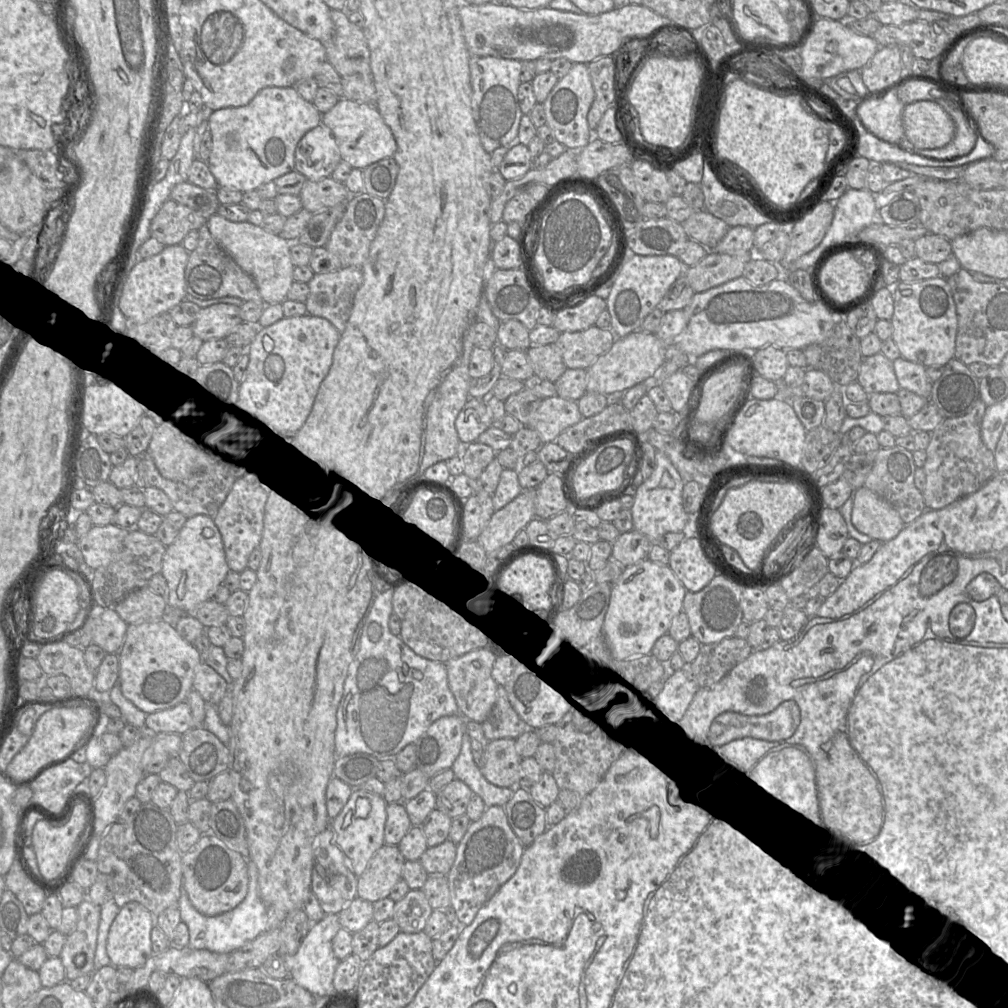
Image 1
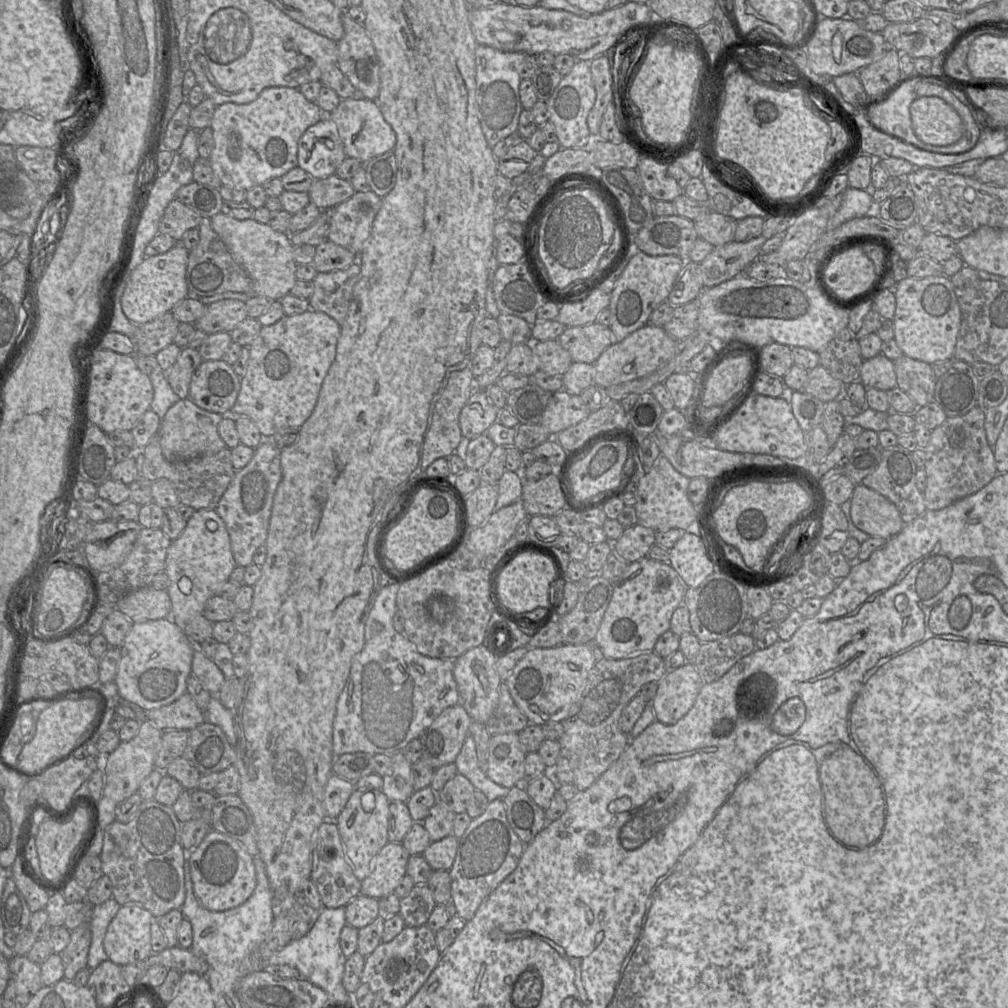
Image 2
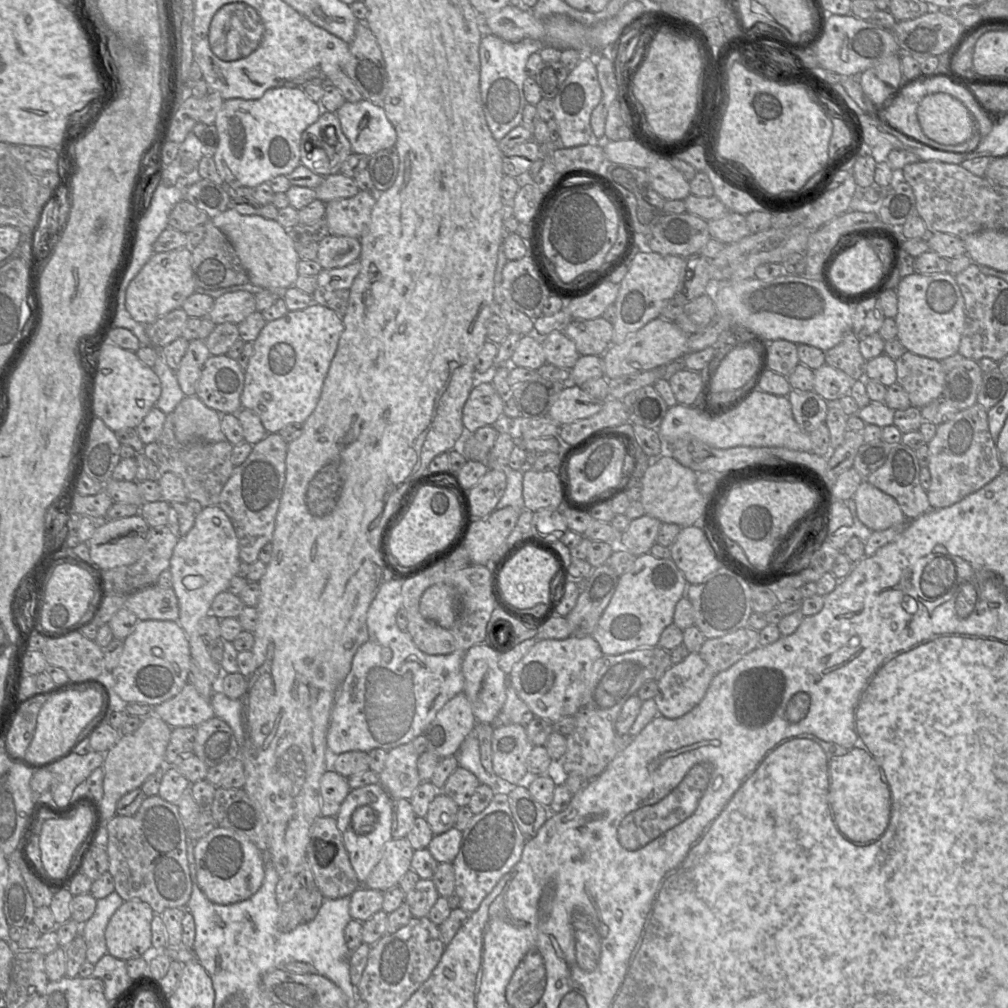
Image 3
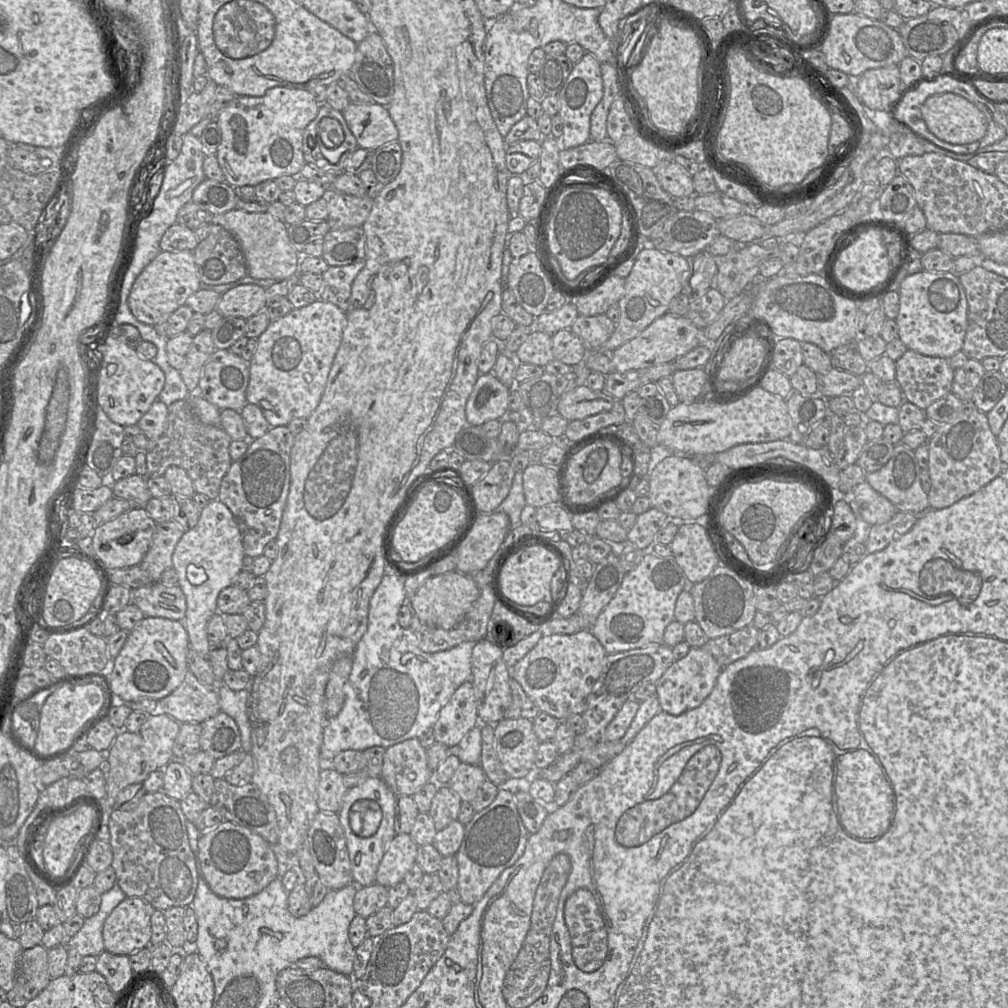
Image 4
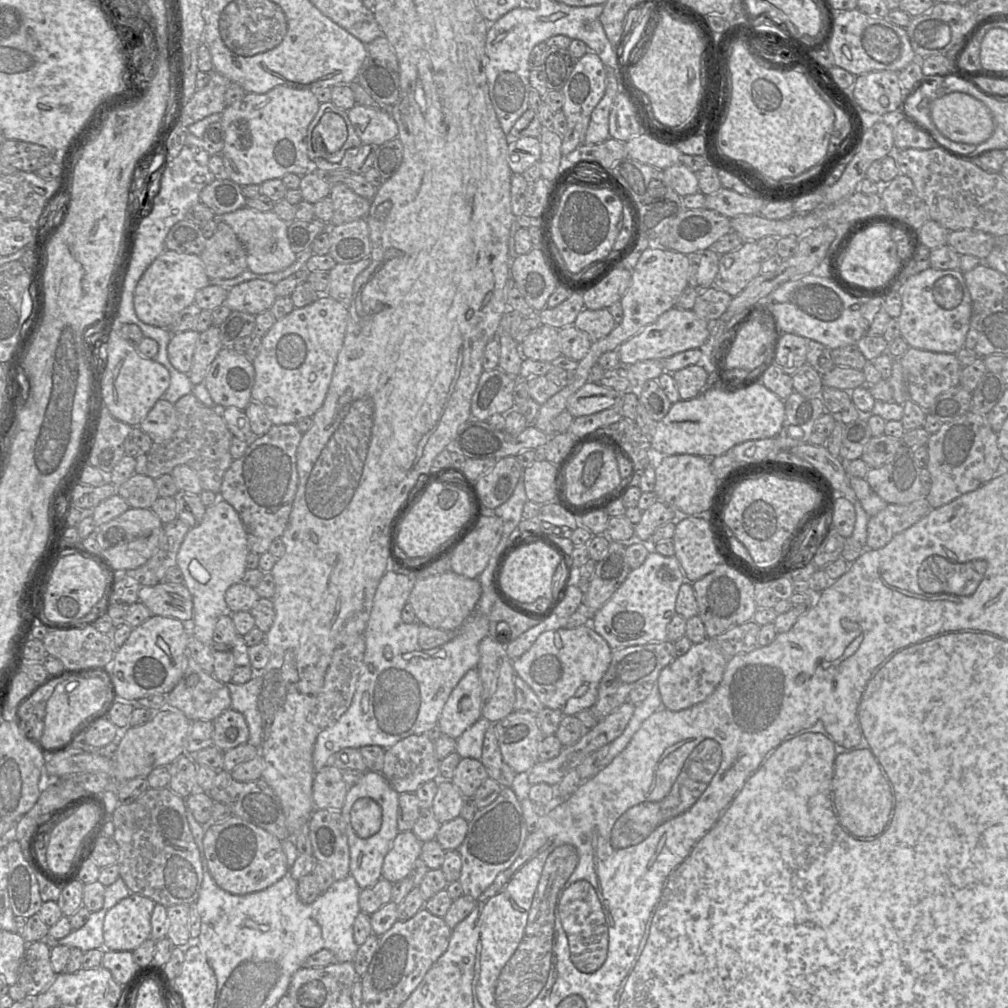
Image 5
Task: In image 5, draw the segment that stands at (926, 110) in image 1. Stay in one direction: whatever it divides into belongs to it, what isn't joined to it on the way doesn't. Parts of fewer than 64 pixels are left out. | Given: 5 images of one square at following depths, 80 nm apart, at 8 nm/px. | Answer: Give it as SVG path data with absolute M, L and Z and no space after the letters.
M951 92L935 99L929 113L938 131L954 142L977 146L994 131L988 107L963 92Z

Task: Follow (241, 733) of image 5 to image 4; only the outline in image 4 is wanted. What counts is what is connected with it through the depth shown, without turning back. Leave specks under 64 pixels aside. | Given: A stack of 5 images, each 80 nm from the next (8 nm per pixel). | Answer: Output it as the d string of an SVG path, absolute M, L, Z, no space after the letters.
M220 711L200 724L200 748L214 759L220 759L241 749L239 728L228 714Z

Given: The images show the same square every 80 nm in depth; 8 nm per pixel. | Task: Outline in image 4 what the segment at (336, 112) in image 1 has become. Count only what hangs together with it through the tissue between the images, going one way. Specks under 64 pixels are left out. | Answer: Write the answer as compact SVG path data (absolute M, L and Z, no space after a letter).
M351 102L342 113L360 148L374 151L398 140L398 129L386 106Z

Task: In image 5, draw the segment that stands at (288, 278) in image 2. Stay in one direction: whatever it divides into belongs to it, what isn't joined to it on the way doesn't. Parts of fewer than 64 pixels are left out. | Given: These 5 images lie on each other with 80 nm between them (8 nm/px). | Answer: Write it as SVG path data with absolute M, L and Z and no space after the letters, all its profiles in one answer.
M244 206L235 211L216 215L218 222L227 223L235 232L246 251L247 268L256 274L279 272L289 267L297 254L288 239L288 223L273 211L258 211Z

